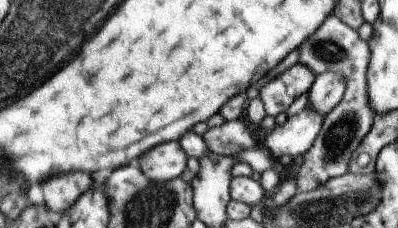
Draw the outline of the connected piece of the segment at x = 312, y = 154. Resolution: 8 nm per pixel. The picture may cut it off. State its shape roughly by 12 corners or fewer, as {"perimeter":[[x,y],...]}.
{"perimeter":[[334,16],[298,50],[346,80],[294,176],[296,192],[348,173],[375,118],[367,42]]}

